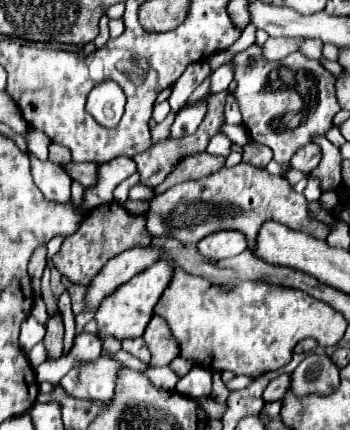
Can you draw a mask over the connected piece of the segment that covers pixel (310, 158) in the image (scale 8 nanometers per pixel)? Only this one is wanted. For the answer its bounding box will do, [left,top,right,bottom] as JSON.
[292,143,320,175]

